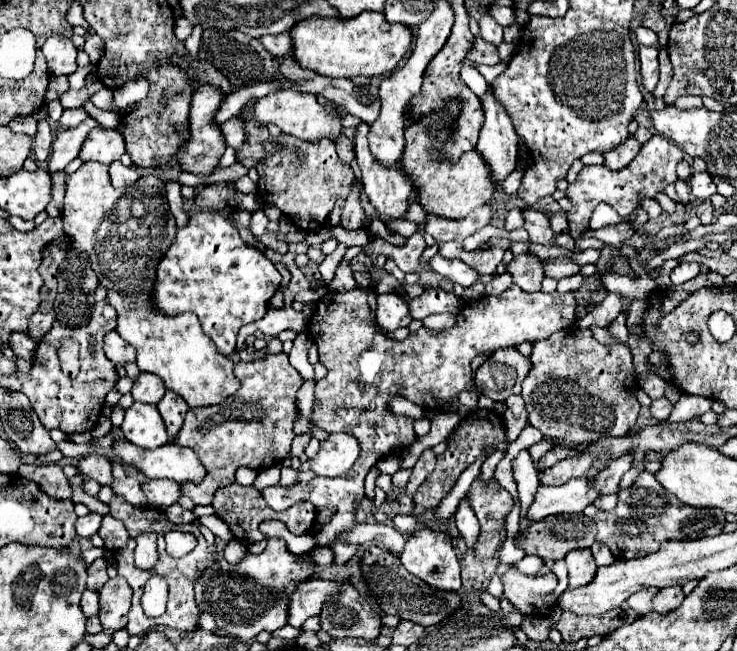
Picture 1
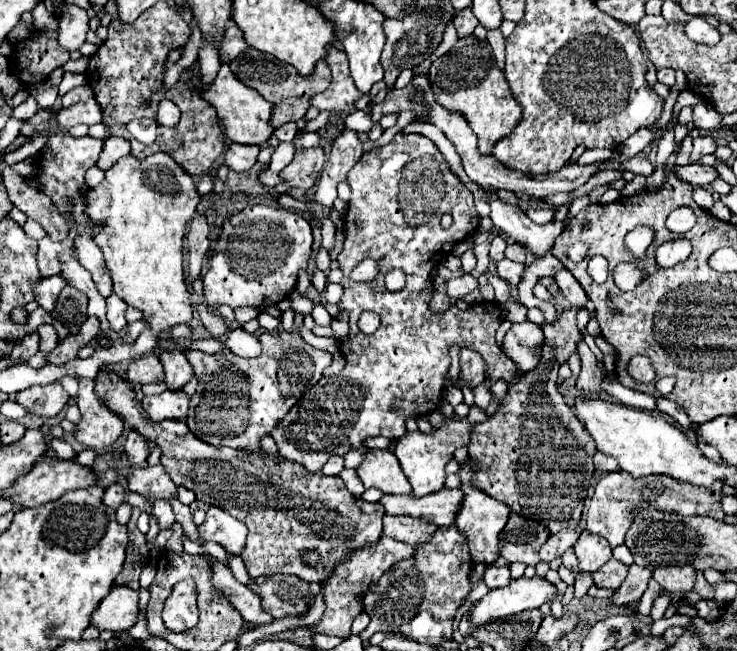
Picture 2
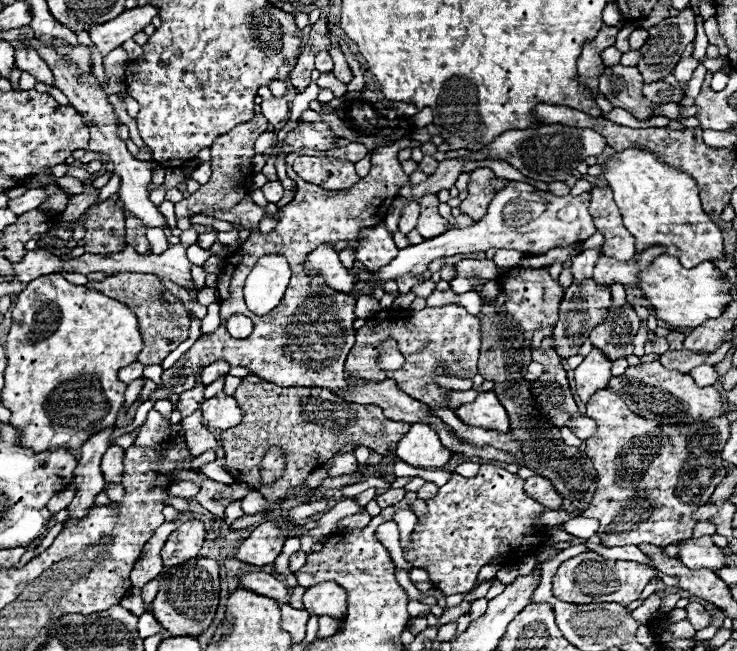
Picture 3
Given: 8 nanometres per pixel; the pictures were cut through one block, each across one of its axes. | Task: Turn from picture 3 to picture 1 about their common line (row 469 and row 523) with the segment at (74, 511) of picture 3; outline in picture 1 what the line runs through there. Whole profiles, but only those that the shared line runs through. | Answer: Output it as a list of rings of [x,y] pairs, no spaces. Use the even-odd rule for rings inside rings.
[[[90,512],[84,518],[78,518],[78,522],[76,522],[76,534],[84,536],[84,538],[90,538],[92,534],[98,532],[100,520],[102,520],[102,516],[96,514],[96,512]]]

